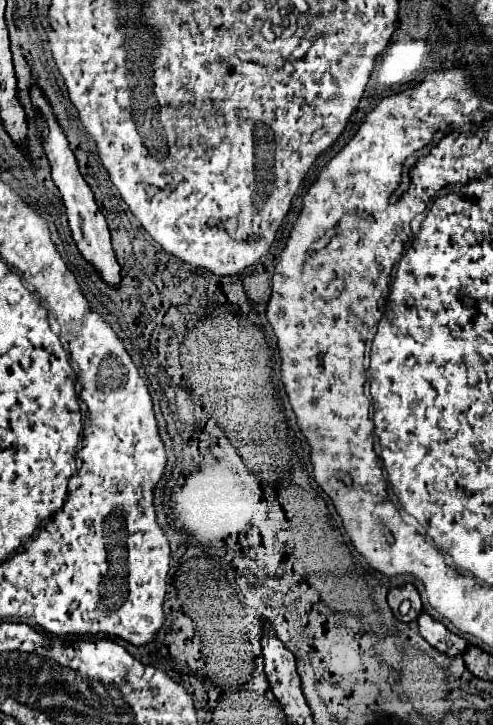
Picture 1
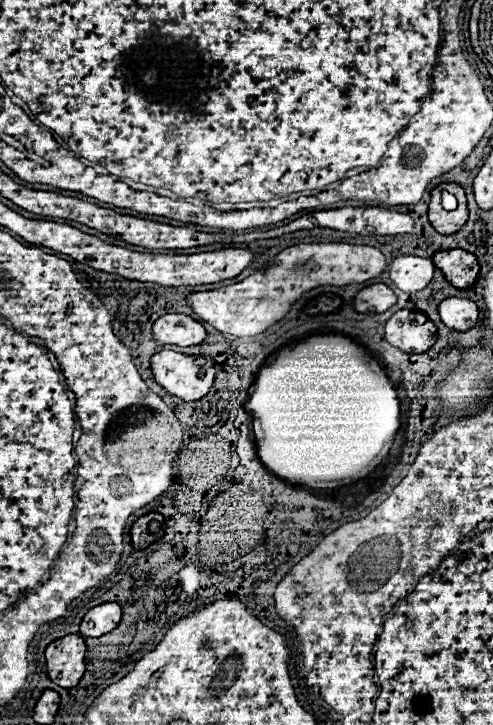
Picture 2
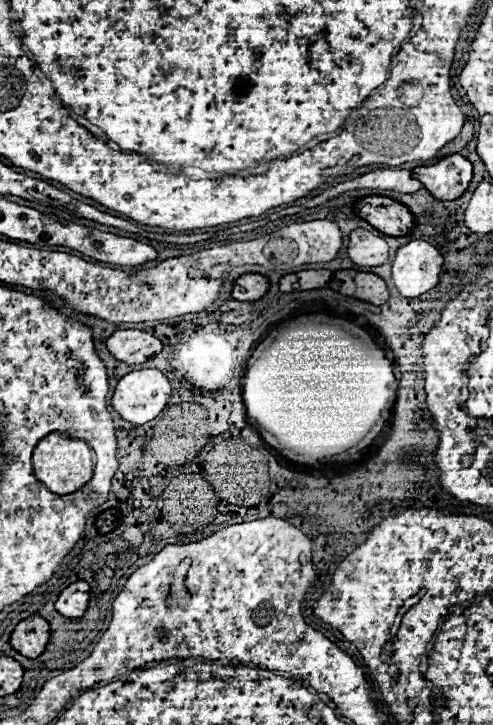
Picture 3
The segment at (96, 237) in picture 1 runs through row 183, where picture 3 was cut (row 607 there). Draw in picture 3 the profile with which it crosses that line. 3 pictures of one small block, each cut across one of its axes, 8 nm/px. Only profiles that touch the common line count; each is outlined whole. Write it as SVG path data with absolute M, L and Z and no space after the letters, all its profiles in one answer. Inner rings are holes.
M76 580L60 592L58 600L54 602L54 608L66 618L80 618L88 606L88 598L90 598L88 592L90 592L88 582Z

